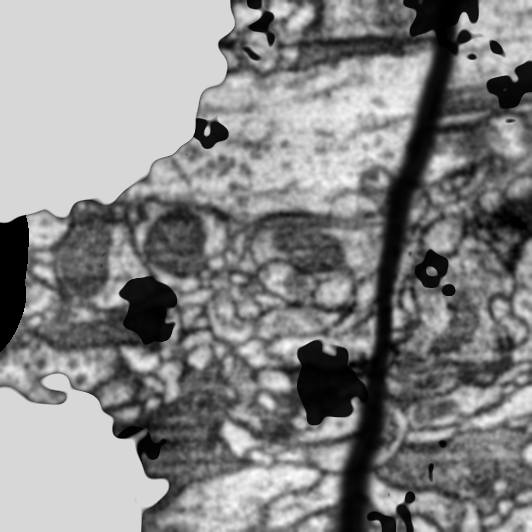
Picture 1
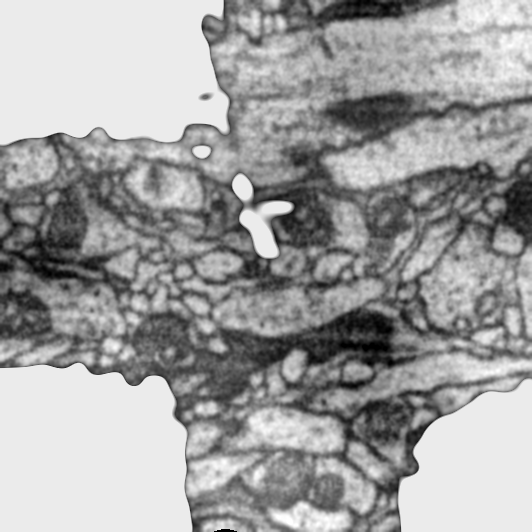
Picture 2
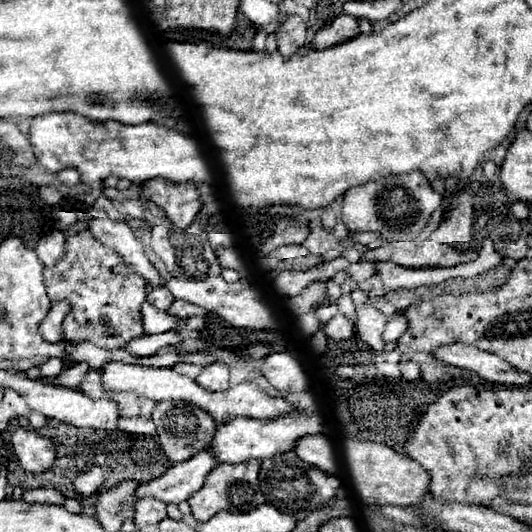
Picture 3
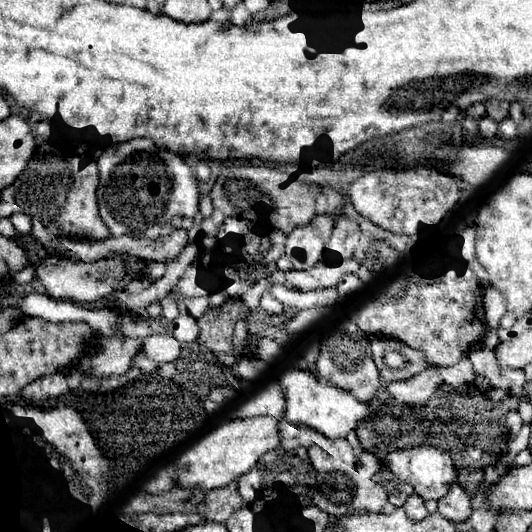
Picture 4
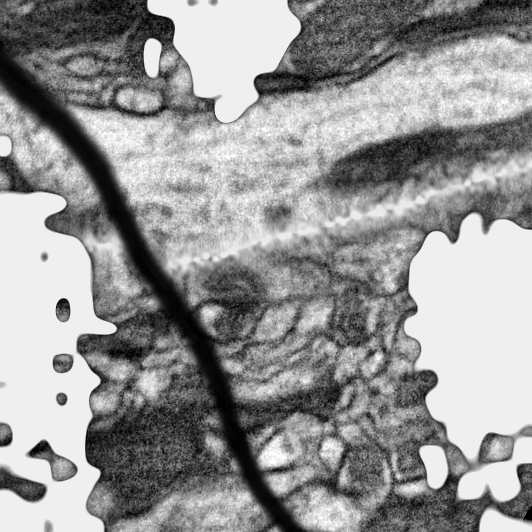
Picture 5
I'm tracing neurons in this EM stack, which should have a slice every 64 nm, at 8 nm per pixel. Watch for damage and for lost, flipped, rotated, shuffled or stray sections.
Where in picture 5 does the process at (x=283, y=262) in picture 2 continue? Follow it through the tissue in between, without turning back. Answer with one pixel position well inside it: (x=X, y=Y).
(x=273, y=327)

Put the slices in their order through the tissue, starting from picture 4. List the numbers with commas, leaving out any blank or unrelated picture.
4, 5, 1, 3, 2

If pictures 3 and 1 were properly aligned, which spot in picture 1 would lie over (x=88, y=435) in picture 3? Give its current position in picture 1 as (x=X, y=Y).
(x=477, y=441)

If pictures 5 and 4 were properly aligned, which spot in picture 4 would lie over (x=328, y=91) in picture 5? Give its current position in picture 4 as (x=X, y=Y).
(x=369, y=17)

